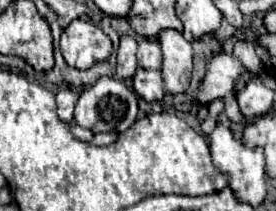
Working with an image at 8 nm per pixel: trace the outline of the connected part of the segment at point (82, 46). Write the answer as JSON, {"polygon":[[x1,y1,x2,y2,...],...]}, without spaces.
{"polygon":[[73,19,61,35,61,53,67,65,75,69,89,69,91,65,109,59,113,45,97,25,83,19]]}

